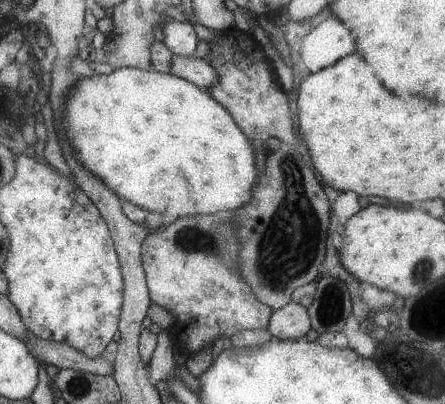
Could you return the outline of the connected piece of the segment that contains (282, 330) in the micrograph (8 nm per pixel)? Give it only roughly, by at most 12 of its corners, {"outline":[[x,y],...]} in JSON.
{"outline":[[289,303],[272,310],[266,331],[282,340],[305,338],[307,310]]}

